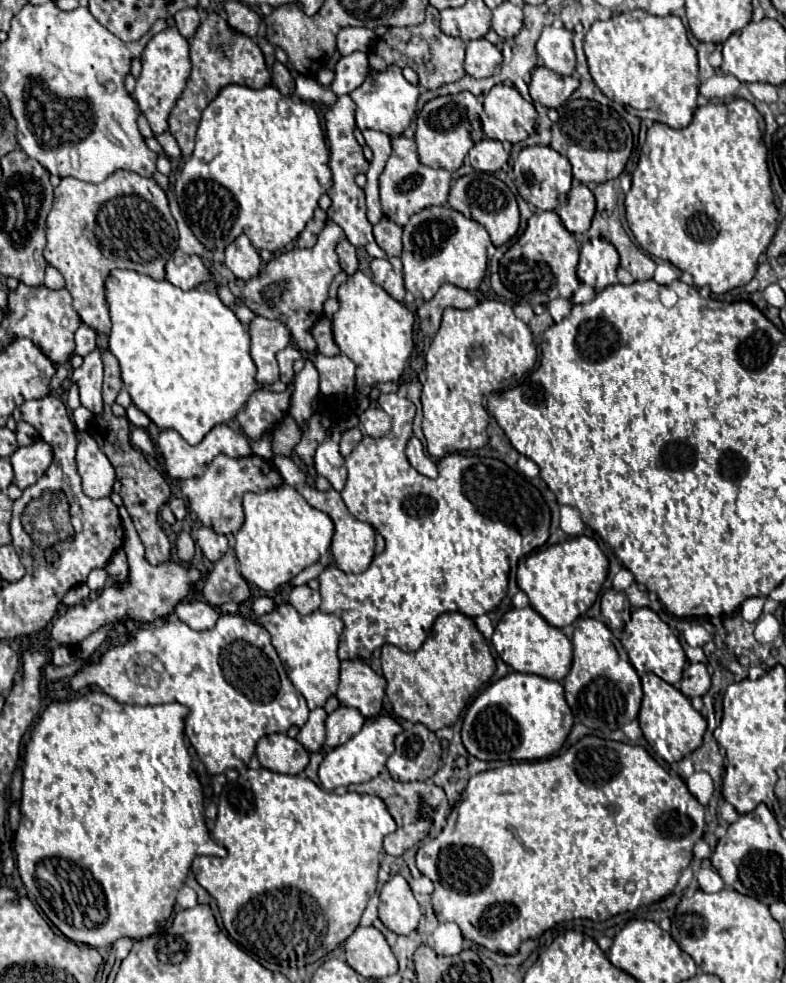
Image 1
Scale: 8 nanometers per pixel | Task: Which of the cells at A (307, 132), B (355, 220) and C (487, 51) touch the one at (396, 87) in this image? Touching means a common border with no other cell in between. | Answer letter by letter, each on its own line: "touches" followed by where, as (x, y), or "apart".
A: apart
B: touches (354, 110)
C: apart

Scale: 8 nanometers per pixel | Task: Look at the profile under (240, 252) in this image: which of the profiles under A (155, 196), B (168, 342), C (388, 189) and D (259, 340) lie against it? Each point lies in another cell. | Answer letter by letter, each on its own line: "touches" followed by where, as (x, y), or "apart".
A: apart
B: apart
C: apart
D: apart

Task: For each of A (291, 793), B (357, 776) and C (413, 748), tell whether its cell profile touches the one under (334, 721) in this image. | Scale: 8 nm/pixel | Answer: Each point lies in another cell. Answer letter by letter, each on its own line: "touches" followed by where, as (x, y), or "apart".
A: apart
B: touches (350, 738)
C: apart

